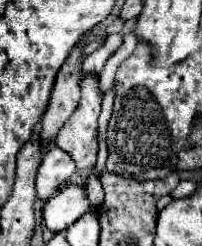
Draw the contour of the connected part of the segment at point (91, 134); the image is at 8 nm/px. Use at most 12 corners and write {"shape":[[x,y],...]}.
{"shape":[[83,75],[81,101],[55,137],[77,169],[97,161],[99,81]]}

